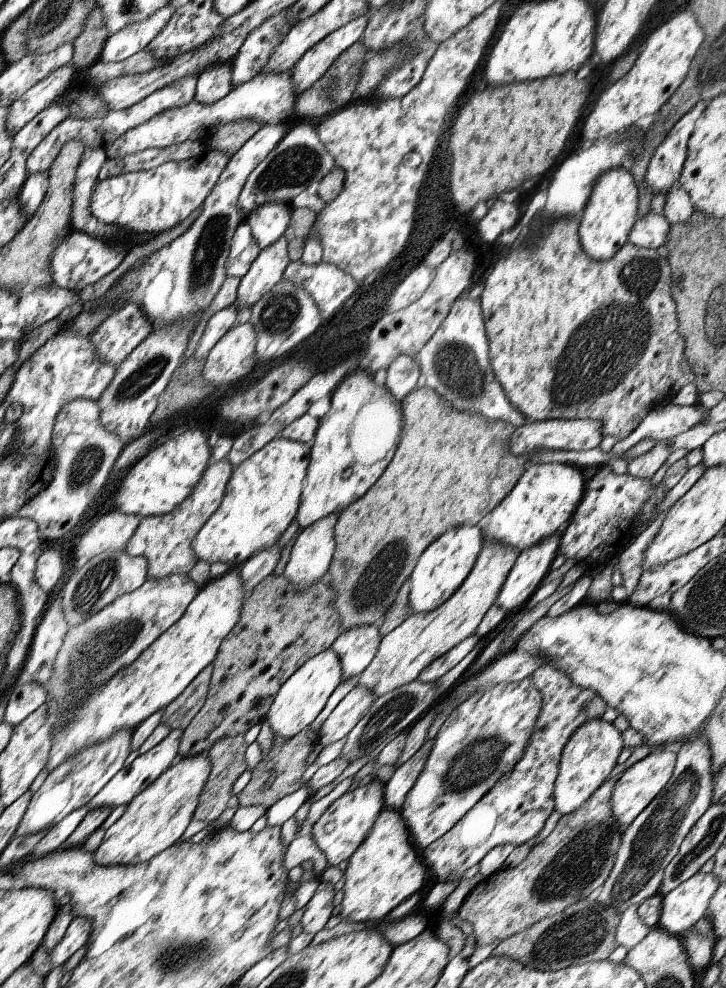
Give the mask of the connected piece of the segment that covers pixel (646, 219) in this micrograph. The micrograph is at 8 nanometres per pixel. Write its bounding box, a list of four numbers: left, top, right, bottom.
[629,210,671,249]

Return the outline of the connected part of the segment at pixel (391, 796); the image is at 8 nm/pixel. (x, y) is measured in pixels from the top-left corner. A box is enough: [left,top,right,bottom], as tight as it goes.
[384,739,434,811]

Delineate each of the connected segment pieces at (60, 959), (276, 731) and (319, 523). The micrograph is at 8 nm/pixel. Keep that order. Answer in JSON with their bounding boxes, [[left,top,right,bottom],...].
[[49,918,93,967],[266,649,343,739],[283,513,338,593]]

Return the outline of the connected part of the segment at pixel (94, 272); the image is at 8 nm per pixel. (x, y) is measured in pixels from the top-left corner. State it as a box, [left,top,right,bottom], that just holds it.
[51,230,131,291]

